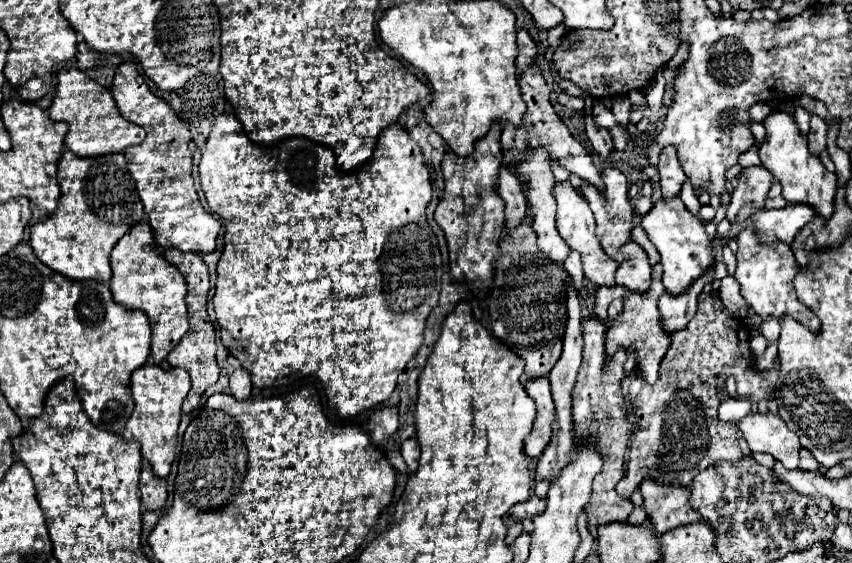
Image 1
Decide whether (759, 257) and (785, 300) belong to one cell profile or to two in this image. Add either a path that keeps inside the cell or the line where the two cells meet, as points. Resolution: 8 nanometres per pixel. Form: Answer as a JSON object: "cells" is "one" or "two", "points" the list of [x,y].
{"cells":"one","points":[[769,267]]}

